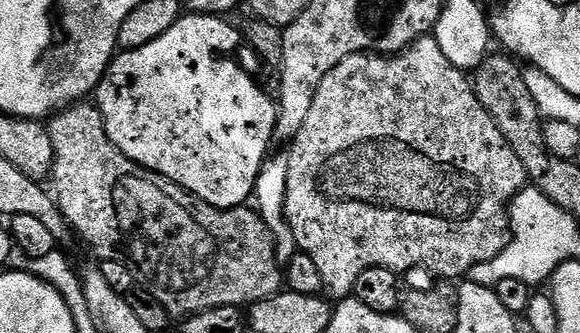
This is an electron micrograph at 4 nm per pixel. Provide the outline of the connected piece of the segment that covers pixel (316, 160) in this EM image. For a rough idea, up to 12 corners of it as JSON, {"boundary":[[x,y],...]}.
{"boundary":[[433,35],[341,59],[290,142],[296,250],[463,279],[529,178]]}

